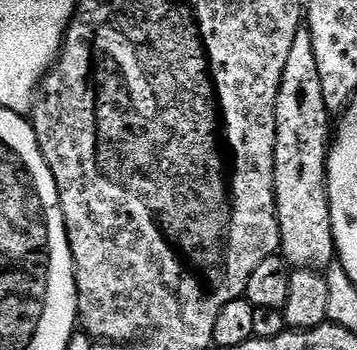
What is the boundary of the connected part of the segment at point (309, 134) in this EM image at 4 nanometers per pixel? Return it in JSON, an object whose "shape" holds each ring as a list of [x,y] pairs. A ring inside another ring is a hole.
{"shape":[[[300,28],[297,32],[285,60],[285,72],[281,76],[281,88],[277,92],[275,123],[277,144],[273,152],[273,184],[275,211],[281,228],[279,254],[292,270],[326,272],[337,262],[327,195],[327,151],[333,138],[333,118],[327,113],[325,96],[321,96],[321,76],[317,73],[317,56],[313,56],[313,36],[305,28]]]}

